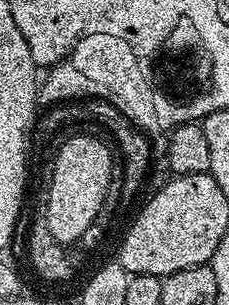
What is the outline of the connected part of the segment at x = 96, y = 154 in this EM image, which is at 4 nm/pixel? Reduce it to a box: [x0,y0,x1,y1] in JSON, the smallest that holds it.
[42,135,114,247]

